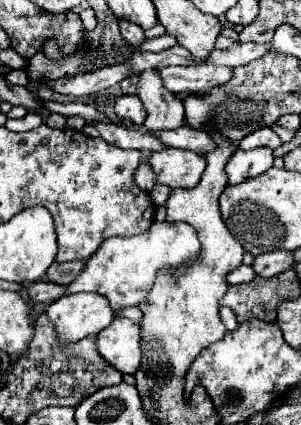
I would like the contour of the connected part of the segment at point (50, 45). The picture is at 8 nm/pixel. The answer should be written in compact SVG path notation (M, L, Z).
M49 38L43 42L43 54L51 60L59 60L61 58L61 50L59 50L59 44L55 38Z

